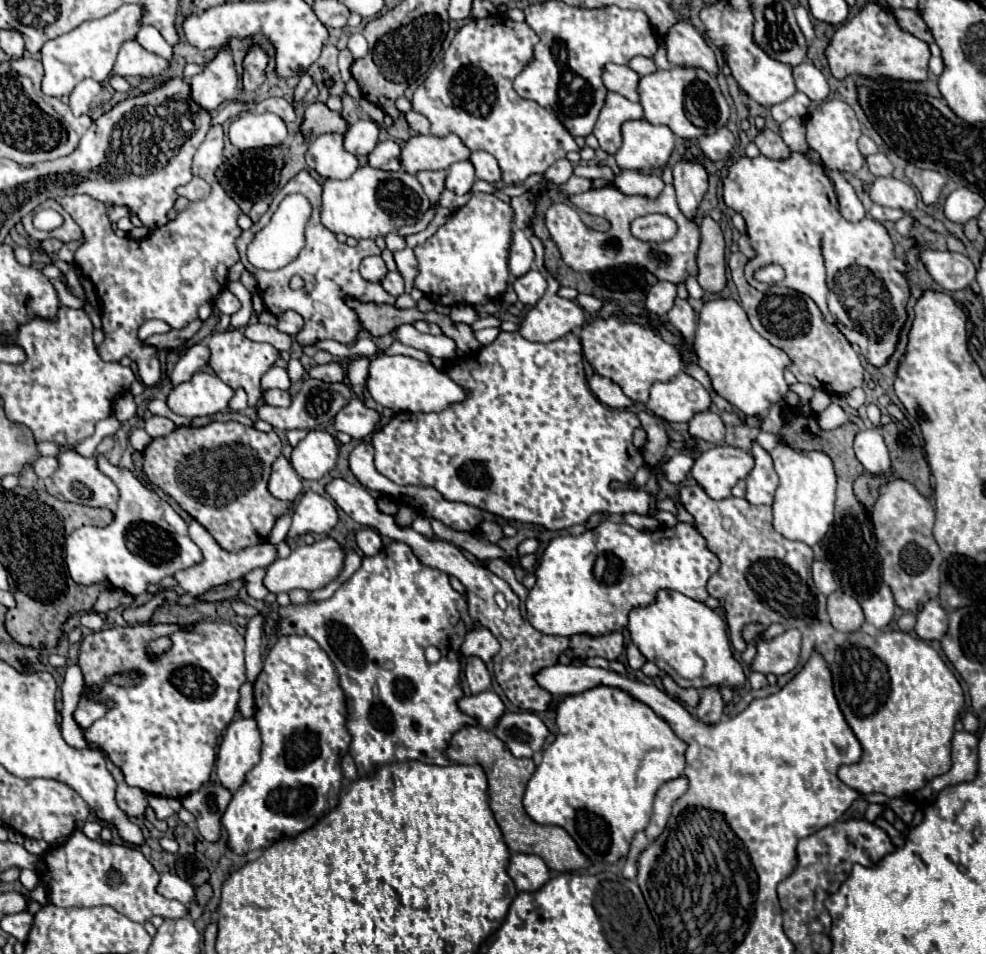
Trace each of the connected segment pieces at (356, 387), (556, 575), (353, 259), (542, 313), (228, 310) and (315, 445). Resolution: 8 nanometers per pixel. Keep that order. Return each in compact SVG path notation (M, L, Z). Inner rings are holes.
M360 358L358 362L348 362L348 368L346 368L346 376L348 376L348 384L352 386L352 392L356 394L356 398L364 400L364 384L366 384L366 378L368 378L368 362L364 358Z
M604 520L598 528L578 536L558 536L550 540L540 558L540 566L536 568L536 584L526 600L528 622L544 634L558 636L572 636L582 632L596 636L622 630L628 622L630 608L648 606L660 588L676 590L704 602L708 598L706 582L718 570L718 566L720 560L716 554L712 554L712 550L708 550L704 536L694 524L678 522L674 528L660 526L656 530L636 530L624 522Z
M302 170L300 174L296 174L280 192L278 196L274 198L274 202L270 204L268 212L260 218L258 224L254 224L250 230L242 232L240 238L236 240L236 248L238 248L238 254L240 254L240 260L242 264L246 266L246 270L256 278L258 282L258 288L260 288L260 296L266 304L266 310L272 312L274 316L280 316L284 314L286 310L294 310L298 312L302 318L304 318L304 328L302 332L296 336L296 342L300 346L308 346L312 344L314 340L322 340L322 338L328 338L328 340L336 340L336 342L342 342L342 344L352 344L356 340L356 332L360 330L360 324L358 324L358 318L356 314L344 304L342 298L346 296L354 296L356 300L362 300L362 302L376 302L376 304L394 304L394 296L390 296L380 284L376 282L368 282L360 276L358 272L358 266L362 262L364 256L370 256L370 254L380 254L380 248L376 246L374 240L360 240L356 244L356 248L348 246L348 244L342 244L336 240L336 236L320 222L320 194L322 186L318 184L316 178L312 178L310 172ZM288 194L304 194L310 204L312 204L312 216L306 224L306 246L302 248L302 252L298 254L296 260L292 260L288 266L280 268L280 270L274 270L274 272L268 272L268 270L258 270L254 268L248 260L246 260L246 246L248 242L252 240L252 234L256 234L262 226L268 224L270 216L274 214L276 206L284 200L284 196ZM292 276L300 276L304 280L304 286L300 290L292 290L290 288L290 278Z
M530 236L530 242L532 242L532 246L534 246L534 252L536 252L536 266L538 266L538 270L546 276L546 280L548 280L548 288L546 288L546 294L538 300L538 304L526 314L526 318L520 322L520 328L518 328L518 332L524 336L524 338L528 338L530 342L552 342L552 340L558 340L558 338L562 338L564 334L568 334L568 332L574 332L574 330L578 330L582 324L584 324L584 310L576 304L576 302L572 302L572 300L568 300L568 298L562 298L560 294L558 294L558 290L560 290L560 284L544 270L544 248L542 248L542 242L536 238L536 236Z
M222 290L222 292L218 294L218 298L216 298L216 306L218 306L218 310L220 310L222 314L234 314L234 312L240 310L240 300L238 300L232 292Z
M310 430L292 452L292 466L304 480L320 480L336 466L336 440L322 430Z

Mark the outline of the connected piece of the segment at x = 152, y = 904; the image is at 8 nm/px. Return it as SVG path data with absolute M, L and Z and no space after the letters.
M76 828L64 844L52 846L42 856L42 862L44 870L40 870L38 876L48 890L48 902L54 906L110 906L134 922L146 922L152 916L188 916L184 904L168 900L156 892L158 872L136 846L90 840L80 828Z

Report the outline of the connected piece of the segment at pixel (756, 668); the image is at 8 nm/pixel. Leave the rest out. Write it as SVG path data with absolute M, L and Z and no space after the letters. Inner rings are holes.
M788 628L784 634L758 644L758 654L750 664L752 672L760 674L786 674L798 664L800 632Z

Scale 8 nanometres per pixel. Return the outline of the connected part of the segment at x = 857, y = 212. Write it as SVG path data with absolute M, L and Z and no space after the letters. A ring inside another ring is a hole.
M826 168L826 174L834 182L834 188L838 194L838 204L840 204L840 214L850 222L860 222L866 216L866 212L854 192L854 188L846 182L846 178L840 172L832 172Z

